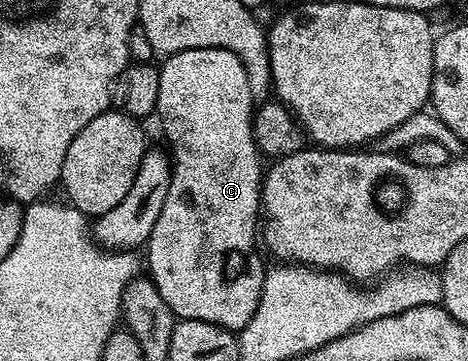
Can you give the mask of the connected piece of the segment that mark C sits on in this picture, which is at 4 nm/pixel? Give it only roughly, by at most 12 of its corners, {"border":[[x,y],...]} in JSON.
{"border":[[237,54],[158,65],[169,194],[145,268],[176,317],[261,298],[265,164]]}

